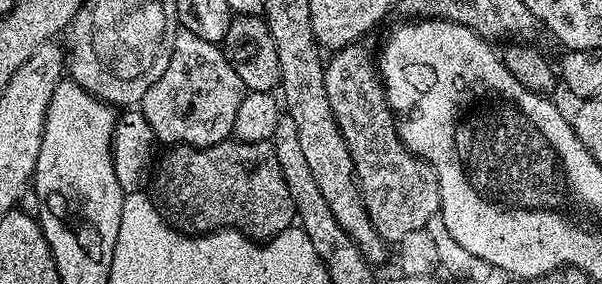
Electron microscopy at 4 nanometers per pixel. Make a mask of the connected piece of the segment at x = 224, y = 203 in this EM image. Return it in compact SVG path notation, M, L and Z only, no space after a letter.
M229 139L205 149L193 145L174 145L167 152L155 166L150 181L150 196L156 203L157 211L176 232L203 235L235 229L253 241L267 243L282 231L293 228L297 220L296 205L292 201L290 187L286 187L286 179L282 179L282 167L278 167L278 155L271 141Z

